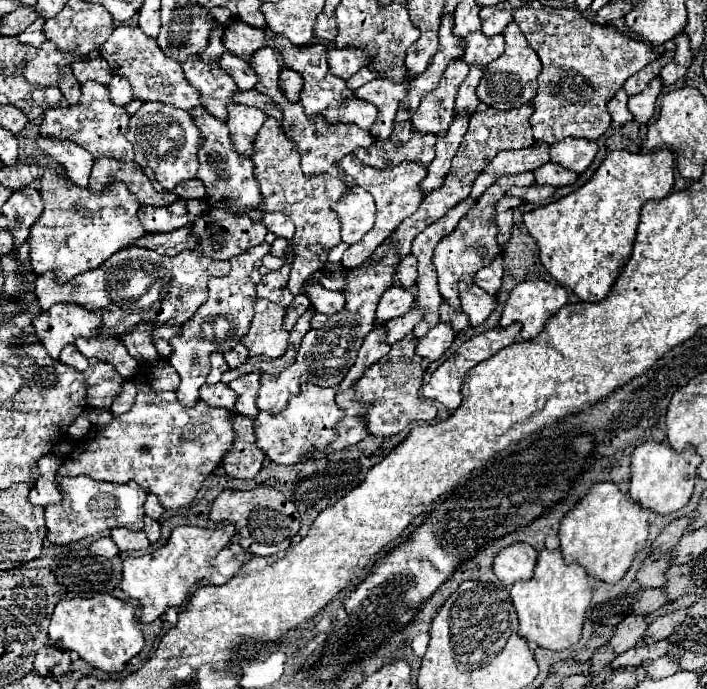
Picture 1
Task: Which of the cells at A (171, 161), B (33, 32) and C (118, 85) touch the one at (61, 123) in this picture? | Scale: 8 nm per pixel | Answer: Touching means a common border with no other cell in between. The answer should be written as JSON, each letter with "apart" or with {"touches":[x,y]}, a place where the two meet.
{"A":{"touches":[129,140]},"B":"apart","C":{"touches":[111,98]}}

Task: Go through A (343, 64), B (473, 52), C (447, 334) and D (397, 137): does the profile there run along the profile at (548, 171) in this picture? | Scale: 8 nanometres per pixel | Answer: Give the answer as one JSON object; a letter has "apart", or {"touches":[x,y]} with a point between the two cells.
{"A":"apart","B":"apart","C":"apart","D":"apart"}

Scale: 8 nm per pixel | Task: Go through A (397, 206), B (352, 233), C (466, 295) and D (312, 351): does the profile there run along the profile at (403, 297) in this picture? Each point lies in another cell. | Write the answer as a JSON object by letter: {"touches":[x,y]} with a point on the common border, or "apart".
{"A":"apart","B":"apart","C":"apart","D":{"touches":[379,300]}}

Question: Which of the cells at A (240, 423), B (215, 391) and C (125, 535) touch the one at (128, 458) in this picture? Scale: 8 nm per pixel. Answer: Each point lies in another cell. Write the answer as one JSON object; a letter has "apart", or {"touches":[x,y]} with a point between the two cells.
{"A":{"touches":[233,442]},"B":{"touches":[215,406]},"C":"apart"}

